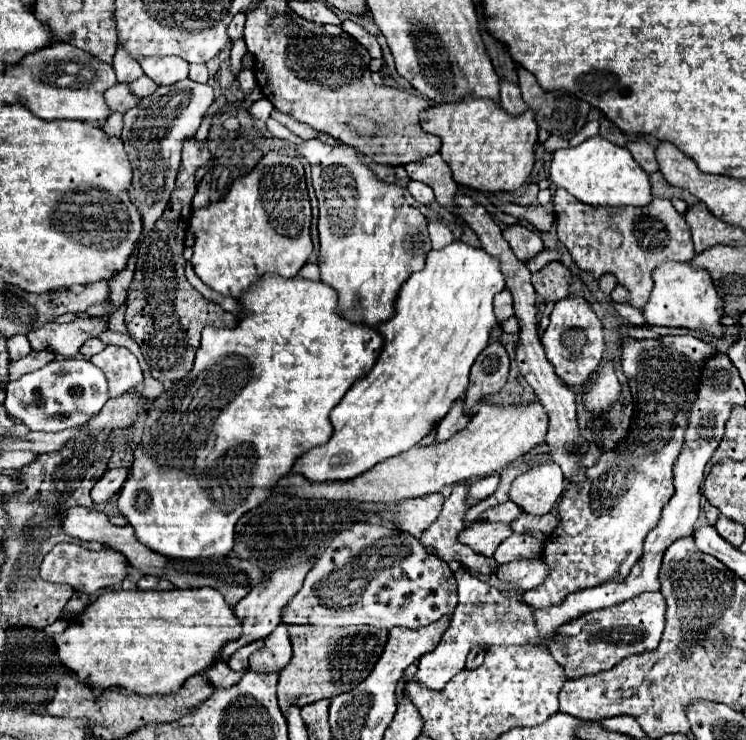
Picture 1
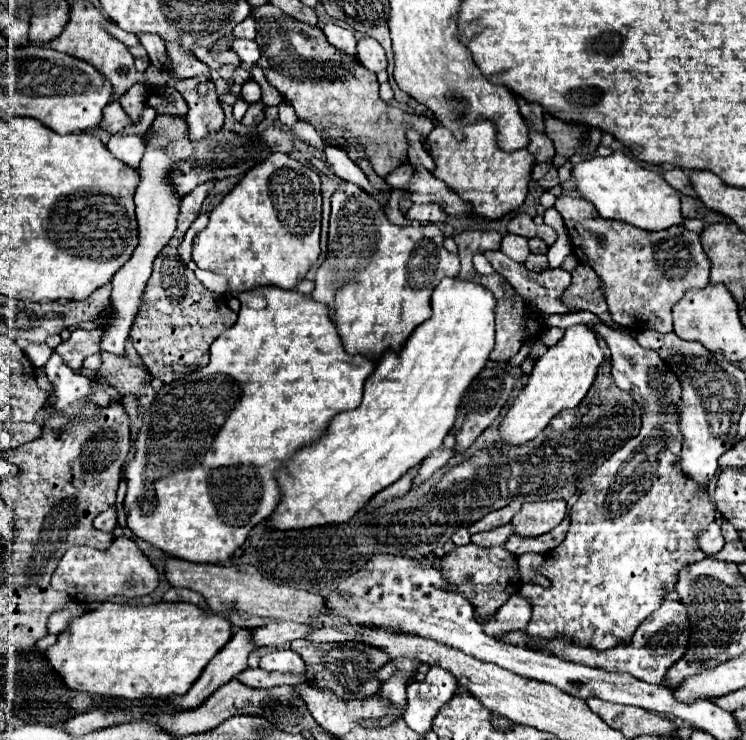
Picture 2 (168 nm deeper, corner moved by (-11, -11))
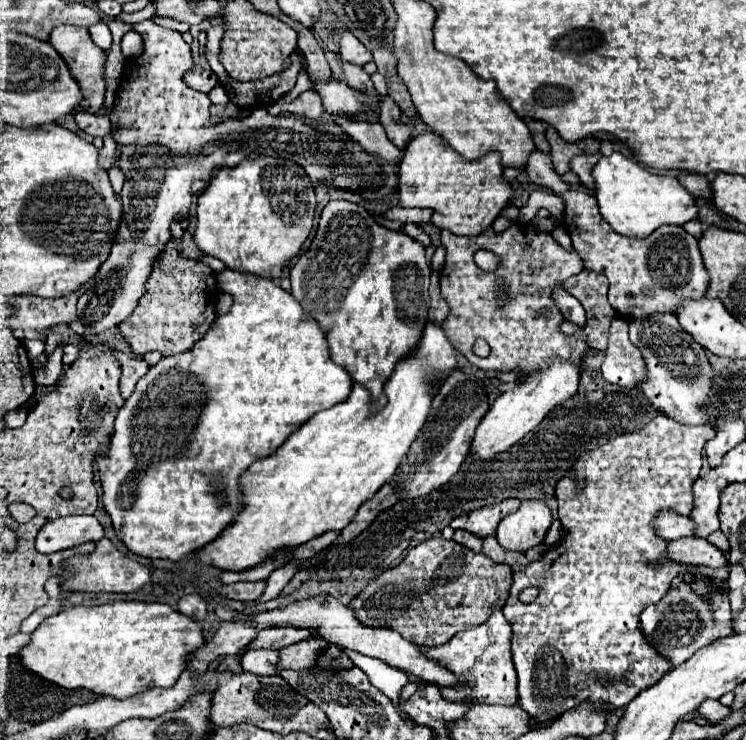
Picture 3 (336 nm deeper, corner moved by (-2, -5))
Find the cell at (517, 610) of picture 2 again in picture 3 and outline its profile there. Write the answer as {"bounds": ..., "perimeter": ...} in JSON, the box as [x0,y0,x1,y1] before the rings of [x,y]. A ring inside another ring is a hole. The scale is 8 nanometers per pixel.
{"bounds":[421,610,517,706],"perimeter":[[[501,610],[495,612],[485,624],[457,632],[449,642],[441,646],[421,646],[421,652],[453,672],[455,678],[463,684],[461,688],[441,686],[439,692],[443,692],[443,698],[451,702],[467,702],[469,706],[513,706],[517,702],[517,674],[511,660],[511,624],[505,620]]]}

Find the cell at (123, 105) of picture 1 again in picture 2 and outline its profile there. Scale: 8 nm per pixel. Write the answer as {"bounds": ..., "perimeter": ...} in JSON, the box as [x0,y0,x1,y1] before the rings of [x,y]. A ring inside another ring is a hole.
{"bounds":[100,100,130,134],"perimeter":[[[112,100],[108,104],[108,108],[104,108],[104,118],[100,122],[100,128],[104,128],[110,134],[120,132],[122,128],[126,128],[130,124],[130,116],[126,114],[126,110],[122,108],[122,104],[118,100]]]}

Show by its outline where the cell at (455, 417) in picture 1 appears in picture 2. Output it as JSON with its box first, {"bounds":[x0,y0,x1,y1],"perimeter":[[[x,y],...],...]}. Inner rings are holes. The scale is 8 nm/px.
{"bounds":[418,436,456,480],"perimeter":[[[446,436],[444,438],[444,442],[442,442],[442,446],[438,448],[438,450],[434,450],[432,454],[428,454],[426,456],[426,460],[422,462],[422,468],[420,468],[420,474],[418,474],[418,480],[428,480],[438,468],[442,468],[442,466],[446,466],[448,464],[448,460],[454,456],[454,450],[456,448],[456,438],[454,436]]]}

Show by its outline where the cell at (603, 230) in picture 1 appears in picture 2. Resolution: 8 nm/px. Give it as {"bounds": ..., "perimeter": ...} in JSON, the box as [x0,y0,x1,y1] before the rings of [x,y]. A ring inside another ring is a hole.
{"bounds":[554,196,710,332],"perimeter":[[[560,196],[554,208],[564,218],[574,256],[582,264],[590,264],[590,268],[600,276],[612,320],[620,326],[626,326],[628,330],[642,332],[652,328],[658,332],[672,332],[672,306],[684,296],[686,290],[704,288],[710,282],[710,260],[700,246],[700,238],[696,232],[690,232],[684,226],[670,226],[664,230],[640,230],[632,224],[624,224],[622,220],[604,220],[598,216],[596,208],[580,196]]]}

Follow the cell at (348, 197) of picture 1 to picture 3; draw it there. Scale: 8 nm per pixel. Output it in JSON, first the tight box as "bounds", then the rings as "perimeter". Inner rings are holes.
{"bounds":[291,200,431,410],"perimeter":[[[335,200],[329,202],[321,214],[317,234],[305,254],[291,268],[291,294],[299,300],[301,308],[309,312],[323,330],[329,346],[329,356],[335,364],[343,366],[353,382],[367,386],[375,398],[375,410],[387,402],[383,382],[391,378],[391,370],[419,342],[429,312],[429,274],[431,268],[425,258],[425,248],[405,232],[395,232],[379,226],[373,216],[359,204]]]}

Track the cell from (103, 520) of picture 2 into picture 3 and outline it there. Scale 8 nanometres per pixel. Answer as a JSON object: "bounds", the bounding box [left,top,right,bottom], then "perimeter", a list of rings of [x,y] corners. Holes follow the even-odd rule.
{"bounds":[35,516,103,554],"perimeter":[[[65,516],[47,522],[39,530],[35,548],[41,554],[53,554],[85,542],[99,542],[101,538],[103,526],[97,522],[95,516]]]}

